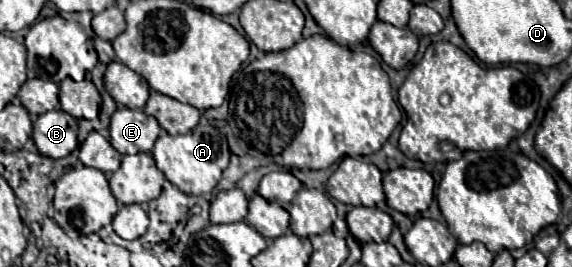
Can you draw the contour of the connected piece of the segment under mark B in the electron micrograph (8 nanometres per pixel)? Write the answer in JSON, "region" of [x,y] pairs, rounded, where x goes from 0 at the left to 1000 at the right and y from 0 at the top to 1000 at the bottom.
{"region":[[[82,416],[68,431],[58,461],[58,528],[72,581],[89,596],[117,588],[128,558],[135,558],[135,449],[114,416]]]}

